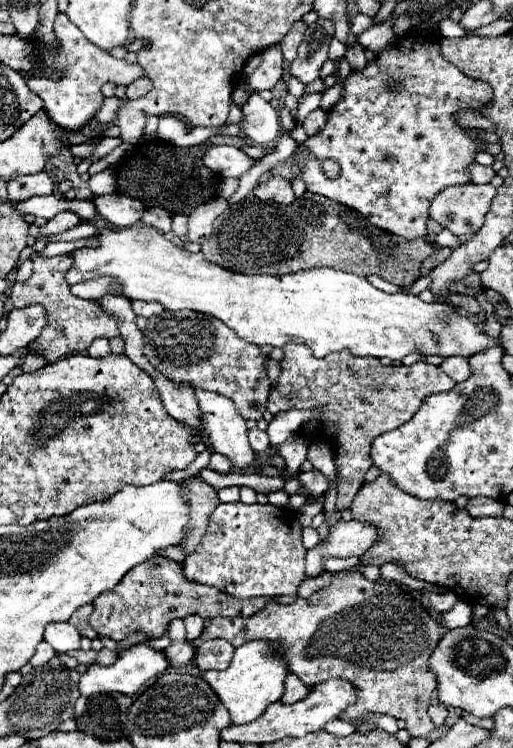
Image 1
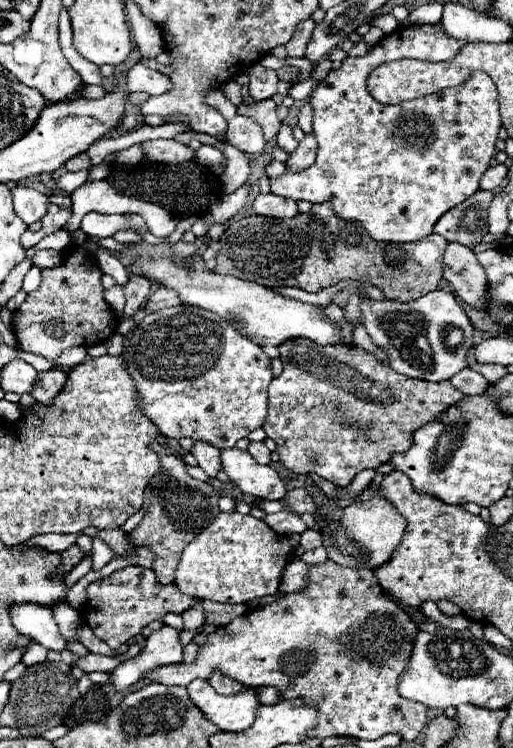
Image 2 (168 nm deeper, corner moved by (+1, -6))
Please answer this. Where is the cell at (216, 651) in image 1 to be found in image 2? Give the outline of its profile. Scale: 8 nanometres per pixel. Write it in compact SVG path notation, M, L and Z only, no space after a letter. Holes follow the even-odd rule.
M214 670L214 672L210 674L208 682L210 682L210 684L214 686L214 690L220 692L220 694L234 694L234 692L238 692L240 688L244 688L240 682L236 682L234 678L230 678L230 676L226 676L226 674L218 672L218 670Z

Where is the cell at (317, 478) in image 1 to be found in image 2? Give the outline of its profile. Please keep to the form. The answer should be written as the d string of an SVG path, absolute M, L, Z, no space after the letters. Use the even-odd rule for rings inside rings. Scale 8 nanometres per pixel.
M294 488L292 492L286 494L284 500L286 500L288 508L296 514L304 514L304 512L314 514L316 512L316 504L314 504L314 500L312 500L312 496L308 494L306 488Z

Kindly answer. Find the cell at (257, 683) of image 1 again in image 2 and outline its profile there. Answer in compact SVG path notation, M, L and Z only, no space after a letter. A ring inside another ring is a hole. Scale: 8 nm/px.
M194 680L188 686L190 698L210 722L214 722L224 732L242 732L252 726L260 700L258 700L258 688L242 688L238 694L222 696L214 692L208 680Z

